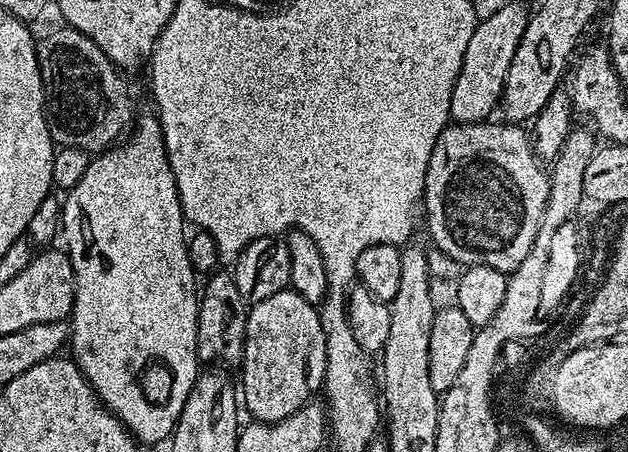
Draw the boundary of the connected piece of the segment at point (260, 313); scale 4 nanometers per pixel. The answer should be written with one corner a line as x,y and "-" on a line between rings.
288,287
280,291
277,295
269,295
269,299
261,299
261,303
250,306
247,310
247,326
245,327
244,335
244,353
241,364
243,371
243,389
241,385
241,401
252,414
250,415
256,421
280,421
289,415
293,415
293,411
297,411
302,405
308,404
312,400
311,392
322,390
323,376
325,375
325,331
323,324
319,318
320,310
316,306
311,305
305,299
301,299
301,295
297,295
294,289

